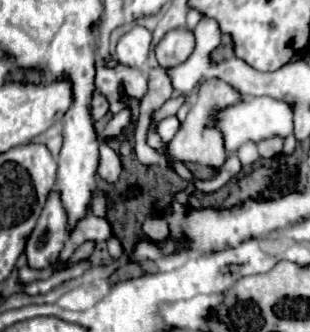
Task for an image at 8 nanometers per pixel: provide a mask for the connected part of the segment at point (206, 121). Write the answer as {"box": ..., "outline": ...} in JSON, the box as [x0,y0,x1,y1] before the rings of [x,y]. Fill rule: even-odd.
{"box":[169,78,241,168],"outline":[[[217,78],[205,80],[199,88],[197,102],[189,110],[189,116],[181,124],[175,138],[169,142],[171,158],[179,160],[179,162],[197,162],[197,164],[205,164],[205,166],[213,166],[213,168],[223,166],[225,146],[223,146],[223,134],[215,126],[215,114],[227,106],[237,104],[237,102],[241,102],[241,94],[233,86],[229,86]]]}

